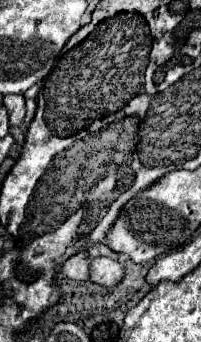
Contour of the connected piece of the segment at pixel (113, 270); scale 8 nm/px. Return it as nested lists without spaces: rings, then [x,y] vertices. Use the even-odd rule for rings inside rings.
[[[107,256],[89,258],[89,280],[111,288],[121,278],[123,278],[123,264],[119,264],[119,260],[113,260]]]

